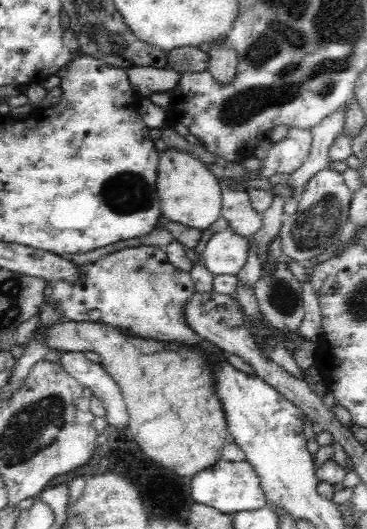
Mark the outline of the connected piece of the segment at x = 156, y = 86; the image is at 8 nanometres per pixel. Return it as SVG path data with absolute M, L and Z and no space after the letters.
M135 66L125 69L129 84L139 97L147 97L155 92L167 92L177 86L180 74L171 69L152 66Z

